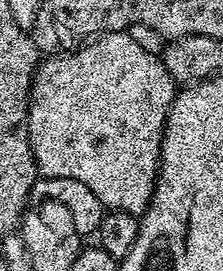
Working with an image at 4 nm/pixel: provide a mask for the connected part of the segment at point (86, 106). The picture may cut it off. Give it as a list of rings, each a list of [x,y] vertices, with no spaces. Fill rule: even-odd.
[[[127,31],[102,32],[94,36],[86,45],[76,47],[74,51],[55,53],[47,58],[44,58],[35,68],[35,79],[31,83],[31,100],[27,106],[27,140],[33,149],[36,172],[44,179],[73,177],[73,181],[80,181],[88,186],[96,194],[104,208],[131,212],[140,216],[151,203],[155,178],[159,176],[159,154],[161,153],[163,130],[167,124],[167,114],[171,108],[171,103],[175,100],[177,94],[175,78],[169,73],[169,69],[165,69],[162,58],[156,52],[154,55],[149,48],[142,47]]]

